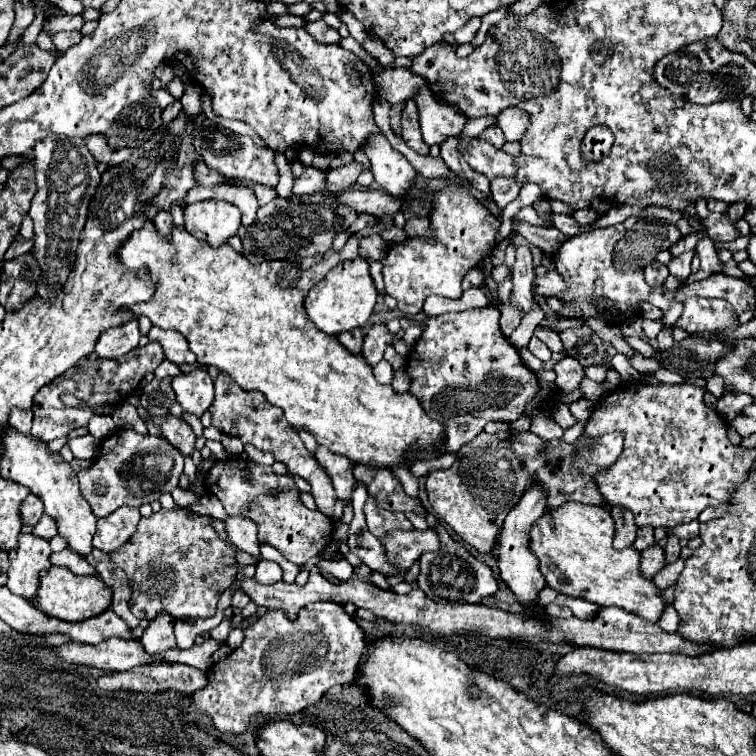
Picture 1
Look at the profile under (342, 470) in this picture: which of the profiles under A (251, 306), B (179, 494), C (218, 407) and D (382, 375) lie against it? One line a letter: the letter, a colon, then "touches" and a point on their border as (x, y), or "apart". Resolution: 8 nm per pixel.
A: touches (337, 453)
B: apart
C: touches (329, 482)
D: apart

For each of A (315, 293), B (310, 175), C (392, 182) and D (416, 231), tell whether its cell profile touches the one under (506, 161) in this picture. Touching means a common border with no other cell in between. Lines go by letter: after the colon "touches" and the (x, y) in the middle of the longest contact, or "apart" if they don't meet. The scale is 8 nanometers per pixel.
A: apart
B: apart
C: apart
D: apart

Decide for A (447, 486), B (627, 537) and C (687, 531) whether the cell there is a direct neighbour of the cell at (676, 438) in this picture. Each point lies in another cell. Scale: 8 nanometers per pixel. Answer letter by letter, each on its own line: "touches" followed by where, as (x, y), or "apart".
A: touches (609, 467)
B: touches (629, 510)
C: touches (682, 523)

